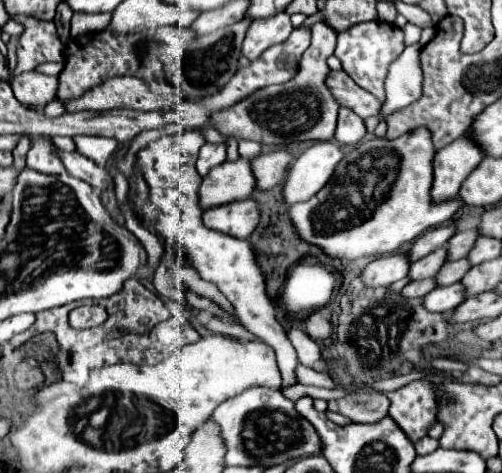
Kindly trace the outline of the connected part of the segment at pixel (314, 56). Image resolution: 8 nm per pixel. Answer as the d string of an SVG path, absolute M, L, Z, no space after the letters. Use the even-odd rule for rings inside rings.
M318 20L312 26L312 44L302 54L298 74L280 86L260 88L230 108L214 112L210 116L212 128L222 132L226 138L254 140L258 144L266 142L268 146L288 146L292 142L306 140L332 140L340 106L334 102L334 98L330 98L324 78L330 72L326 58L334 54L336 36L338 34L332 26L328 26L324 20Z

